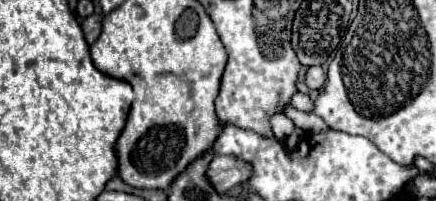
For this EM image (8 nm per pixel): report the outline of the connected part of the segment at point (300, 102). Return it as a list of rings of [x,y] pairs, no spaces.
[[[296,93],[292,97],[292,103],[294,103],[294,107],[298,111],[306,111],[306,113],[312,113],[314,111],[314,101],[308,95],[304,95],[304,93]]]

